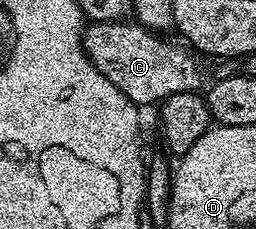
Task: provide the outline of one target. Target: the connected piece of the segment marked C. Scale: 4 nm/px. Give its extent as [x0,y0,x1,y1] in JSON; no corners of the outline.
[83,20,199,107]

